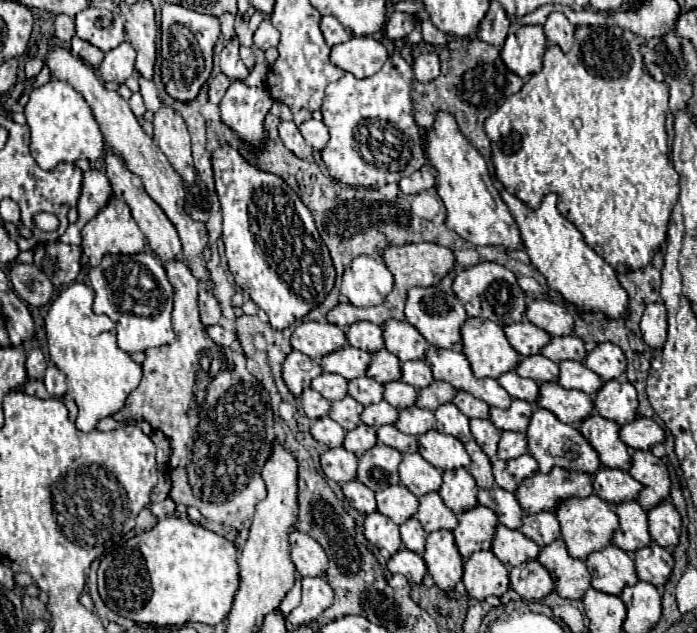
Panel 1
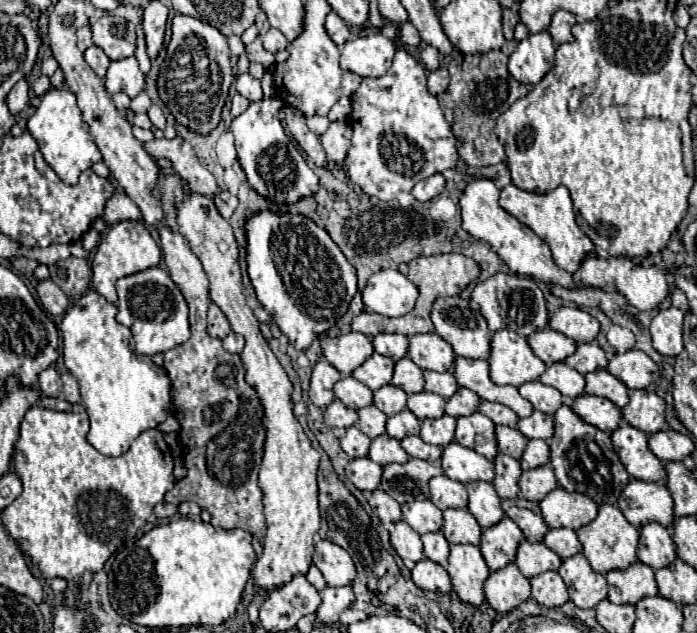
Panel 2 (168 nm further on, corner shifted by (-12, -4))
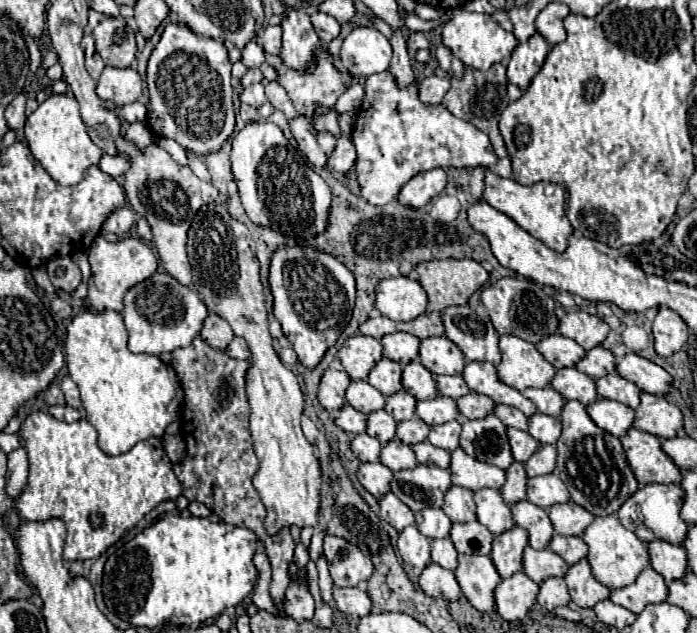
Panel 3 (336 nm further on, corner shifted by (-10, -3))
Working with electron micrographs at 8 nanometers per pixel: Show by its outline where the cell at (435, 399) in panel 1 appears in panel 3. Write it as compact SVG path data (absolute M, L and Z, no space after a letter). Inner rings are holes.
M467 393L457 399L457 409L465 419L481 419L493 411L495 403L479 393Z

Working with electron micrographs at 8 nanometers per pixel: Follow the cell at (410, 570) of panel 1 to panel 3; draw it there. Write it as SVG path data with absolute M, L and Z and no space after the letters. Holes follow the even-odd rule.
M429 563L419 575L419 587L431 597L443 597L447 601L457 601L461 597L461 589L455 581L453 571L439 567L437 563Z

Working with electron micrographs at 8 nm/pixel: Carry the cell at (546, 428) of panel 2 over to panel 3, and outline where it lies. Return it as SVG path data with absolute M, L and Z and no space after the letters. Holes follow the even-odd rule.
M535 413L529 417L529 435L539 443L555 443L561 435L561 421L551 415Z

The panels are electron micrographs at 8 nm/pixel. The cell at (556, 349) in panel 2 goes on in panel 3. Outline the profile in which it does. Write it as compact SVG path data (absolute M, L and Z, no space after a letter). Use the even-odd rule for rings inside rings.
M553 333L545 339L541 339L535 347L555 369L573 367L585 355L583 347L579 347L573 339L561 337L559 333Z

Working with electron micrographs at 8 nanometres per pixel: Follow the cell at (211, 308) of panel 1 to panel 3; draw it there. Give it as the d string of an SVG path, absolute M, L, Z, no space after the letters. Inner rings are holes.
M215 313L207 315L207 319L203 321L203 329L201 329L199 335L213 349L225 349L231 343L231 339L235 337L233 331L231 331L231 327L229 327L229 323L223 317L215 315Z

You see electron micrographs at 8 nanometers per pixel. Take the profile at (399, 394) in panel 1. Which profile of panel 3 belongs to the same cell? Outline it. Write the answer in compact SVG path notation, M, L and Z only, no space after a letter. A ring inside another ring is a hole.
M437 395L435 399L417 401L415 415L419 419L423 419L427 425L439 425L439 423L447 423L451 419L457 419L459 411L457 411L457 405L451 397Z

